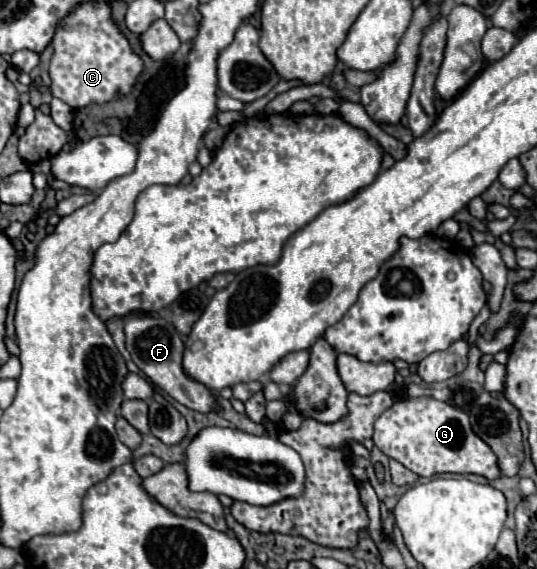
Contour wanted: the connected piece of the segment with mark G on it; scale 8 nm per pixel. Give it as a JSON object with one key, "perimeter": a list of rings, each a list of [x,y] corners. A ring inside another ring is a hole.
{"perimeter":[[[406,398],[394,402],[374,424],[374,444],[390,458],[404,464],[418,476],[444,472],[478,474],[488,480],[502,476],[492,448],[474,434],[468,414],[434,398]]]}

